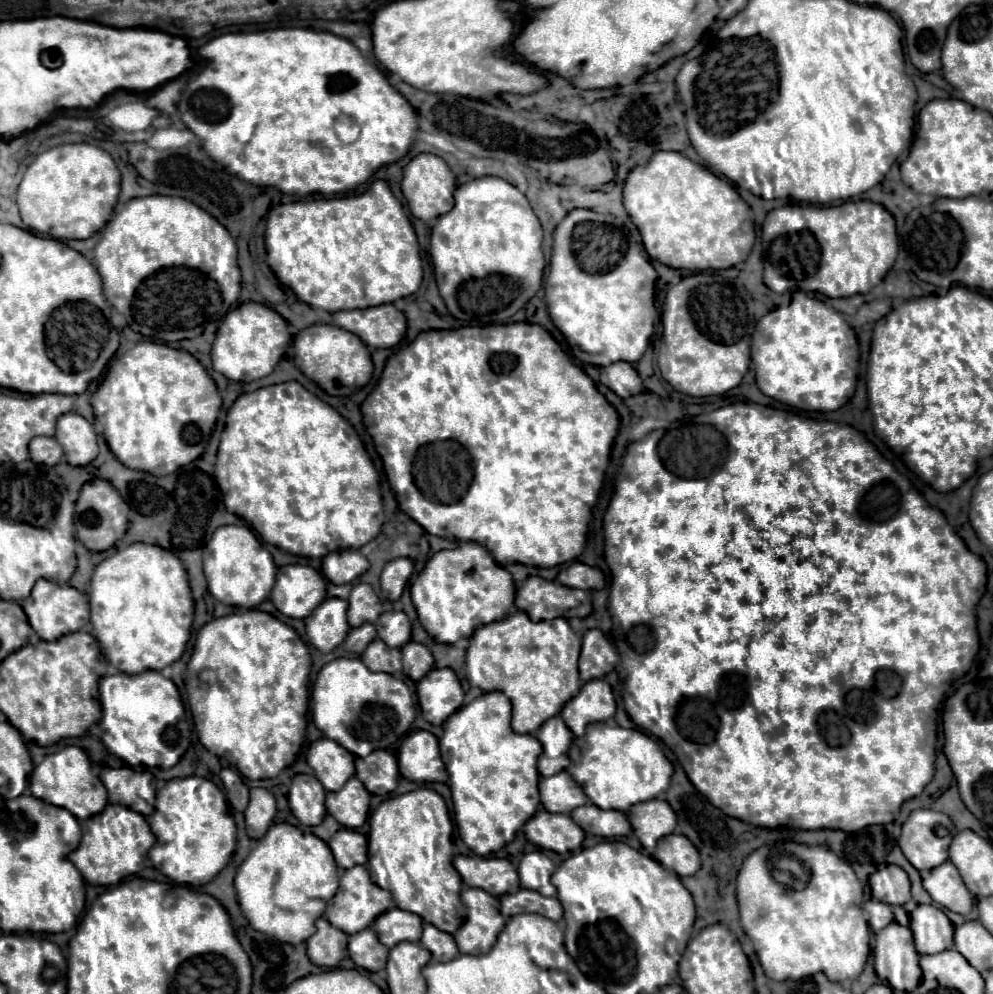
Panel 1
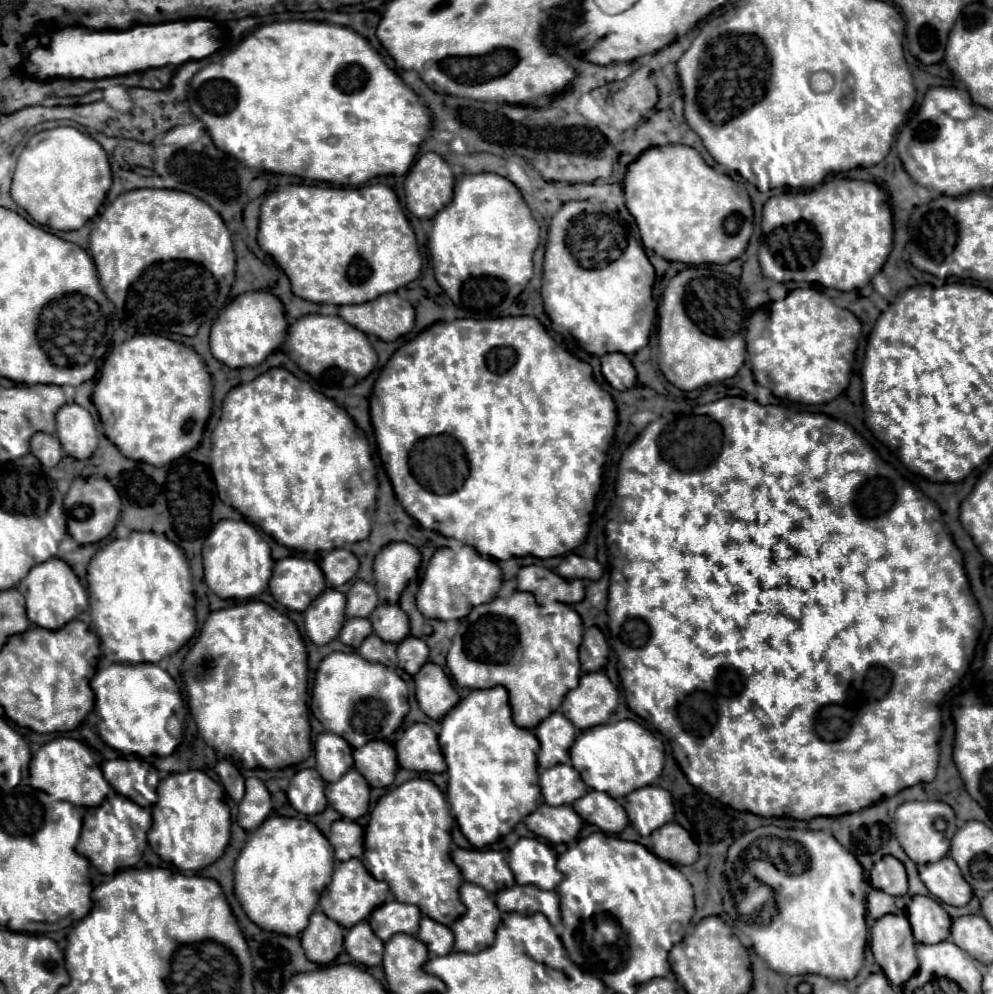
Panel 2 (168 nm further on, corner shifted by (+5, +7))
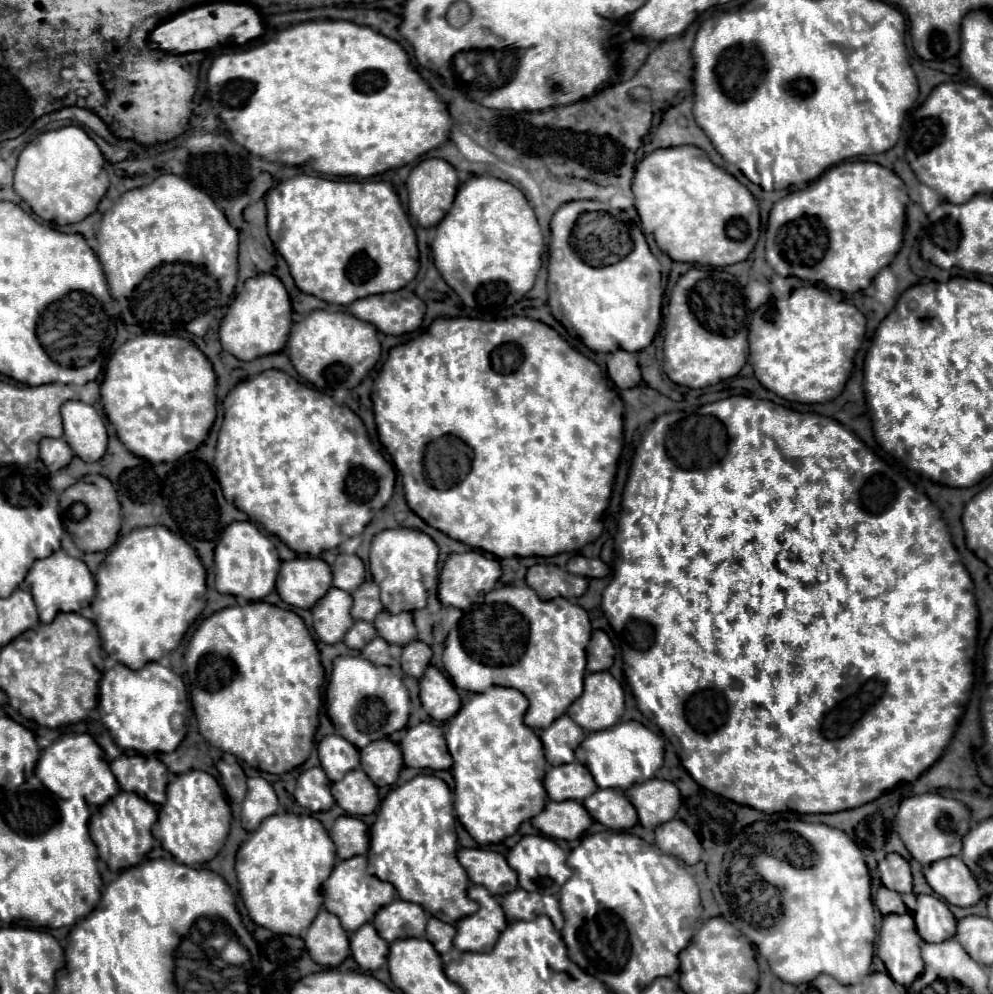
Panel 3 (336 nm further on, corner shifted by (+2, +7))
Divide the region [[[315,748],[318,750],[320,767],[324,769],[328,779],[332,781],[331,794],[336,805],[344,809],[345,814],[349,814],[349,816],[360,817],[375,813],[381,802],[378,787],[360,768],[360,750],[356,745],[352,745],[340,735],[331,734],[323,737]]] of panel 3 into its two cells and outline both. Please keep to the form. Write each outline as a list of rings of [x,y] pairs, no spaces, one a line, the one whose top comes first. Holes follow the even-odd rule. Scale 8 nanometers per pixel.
[[[326,735],[315,748],[320,767],[332,782],[341,781],[349,771],[360,768],[360,750],[340,735]]]
[[[361,768],[349,771],[341,781],[332,782],[331,794],[336,805],[349,816],[373,814],[381,802],[378,787]]]

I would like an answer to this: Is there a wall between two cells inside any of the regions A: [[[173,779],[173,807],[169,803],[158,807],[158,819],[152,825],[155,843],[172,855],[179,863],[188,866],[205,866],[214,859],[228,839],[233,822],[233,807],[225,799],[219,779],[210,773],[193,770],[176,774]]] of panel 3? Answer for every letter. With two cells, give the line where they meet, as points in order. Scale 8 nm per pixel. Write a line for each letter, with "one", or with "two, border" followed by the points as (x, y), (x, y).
A: one

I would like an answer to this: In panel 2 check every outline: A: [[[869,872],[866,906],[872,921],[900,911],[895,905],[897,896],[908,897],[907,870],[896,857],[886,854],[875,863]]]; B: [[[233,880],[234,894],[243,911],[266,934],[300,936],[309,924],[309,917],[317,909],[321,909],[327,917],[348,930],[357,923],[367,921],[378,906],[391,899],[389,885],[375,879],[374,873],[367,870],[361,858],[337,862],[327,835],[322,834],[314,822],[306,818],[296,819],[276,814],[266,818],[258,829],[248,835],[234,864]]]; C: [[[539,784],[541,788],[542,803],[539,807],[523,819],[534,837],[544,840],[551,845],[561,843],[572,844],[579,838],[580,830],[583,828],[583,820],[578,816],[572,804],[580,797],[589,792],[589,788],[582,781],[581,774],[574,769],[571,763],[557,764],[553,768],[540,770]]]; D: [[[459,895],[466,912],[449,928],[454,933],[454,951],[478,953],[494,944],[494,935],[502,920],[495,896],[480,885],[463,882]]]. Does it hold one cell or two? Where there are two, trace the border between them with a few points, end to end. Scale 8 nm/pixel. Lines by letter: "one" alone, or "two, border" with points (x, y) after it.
A: two, border (870, 887), (880, 888), (895, 897)
B: two, border (336, 861), (332, 868), (331, 877), (321, 891), (318, 908)
C: two, border (542, 802), (545, 801), (551, 805), (571, 804)
D: one

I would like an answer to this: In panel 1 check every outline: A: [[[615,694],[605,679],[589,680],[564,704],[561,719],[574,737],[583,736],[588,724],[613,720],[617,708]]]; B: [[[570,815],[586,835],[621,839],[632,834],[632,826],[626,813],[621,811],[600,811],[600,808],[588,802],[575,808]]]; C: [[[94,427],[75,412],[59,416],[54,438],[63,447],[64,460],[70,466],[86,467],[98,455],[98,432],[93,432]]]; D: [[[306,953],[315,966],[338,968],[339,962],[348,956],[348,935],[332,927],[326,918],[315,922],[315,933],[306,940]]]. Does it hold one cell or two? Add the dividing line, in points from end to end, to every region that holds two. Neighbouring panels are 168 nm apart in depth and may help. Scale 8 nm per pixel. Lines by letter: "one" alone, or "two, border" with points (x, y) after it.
A: one
B: one
C: one
D: one

